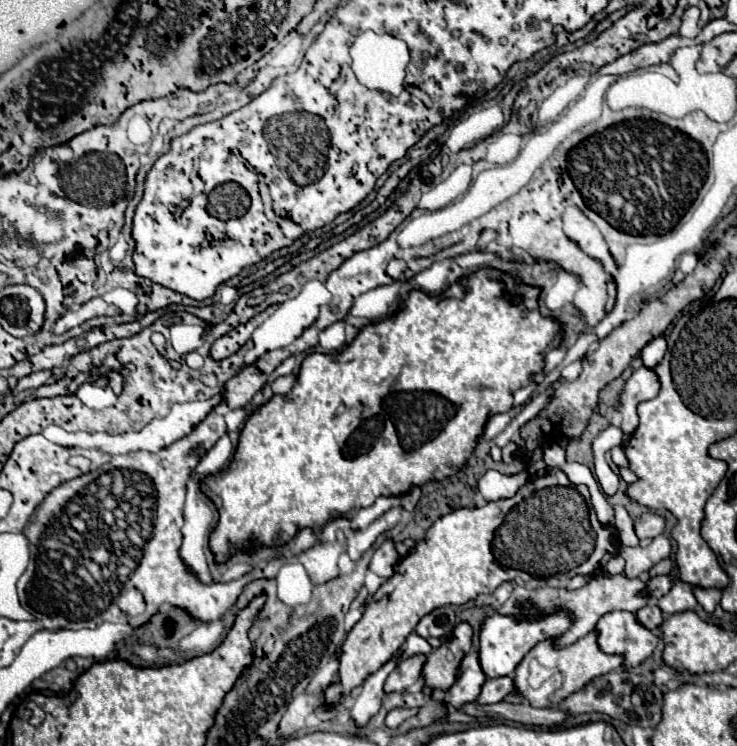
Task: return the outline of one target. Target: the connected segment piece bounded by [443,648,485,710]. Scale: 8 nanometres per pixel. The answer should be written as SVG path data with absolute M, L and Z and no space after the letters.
M473 648L461 660L457 670L457 680L443 696L445 706L453 706L455 710L459 710L463 704L475 702L483 682L485 682L485 676L481 676L481 666L477 664L477 650Z

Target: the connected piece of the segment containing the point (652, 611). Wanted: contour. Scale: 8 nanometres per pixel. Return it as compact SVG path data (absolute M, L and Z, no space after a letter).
M647 604L641 610L637 610L635 618L637 618L637 622L641 626L649 628L651 632L655 632L661 626L661 622L663 622L663 614L661 614L661 610L655 604Z

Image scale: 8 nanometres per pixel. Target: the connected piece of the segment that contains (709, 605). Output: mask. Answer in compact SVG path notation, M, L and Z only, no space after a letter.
M693 588L693 596L697 598L697 602L701 604L701 608L705 612L713 614L715 600L721 598L721 590L717 590L717 588Z

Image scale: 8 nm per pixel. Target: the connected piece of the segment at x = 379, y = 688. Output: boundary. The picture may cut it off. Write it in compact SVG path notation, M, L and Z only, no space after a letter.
M389 660L385 666L381 666L375 674L371 674L363 682L363 690L361 690L359 698L353 702L353 706L349 710L349 718L355 722L357 728L363 728L379 712L381 700L385 696L385 692L383 692L385 678L389 676L389 672L393 672L395 666L397 666L397 662Z

